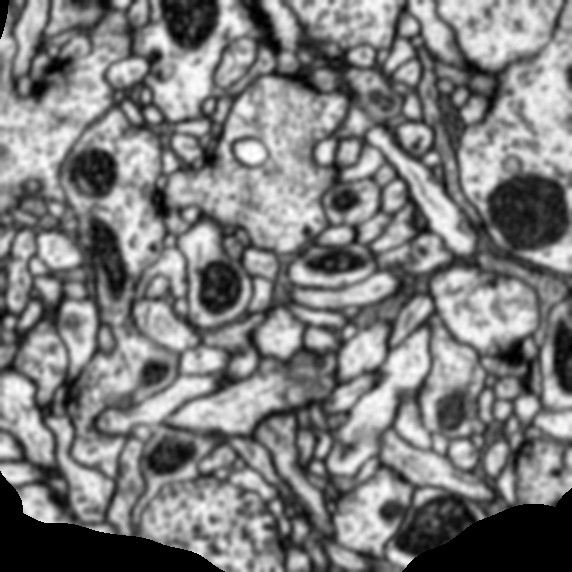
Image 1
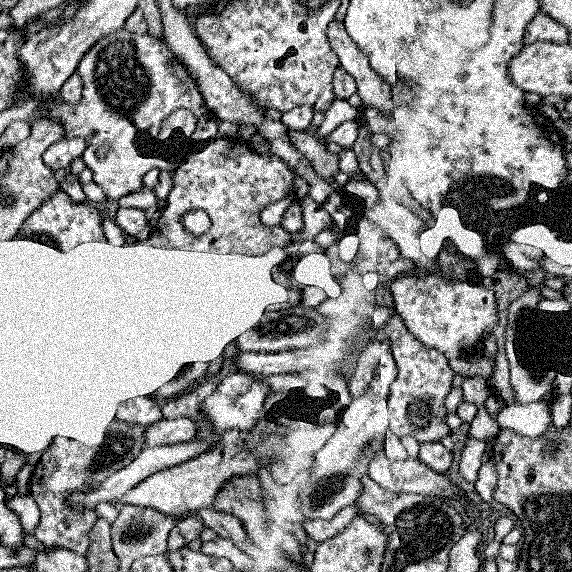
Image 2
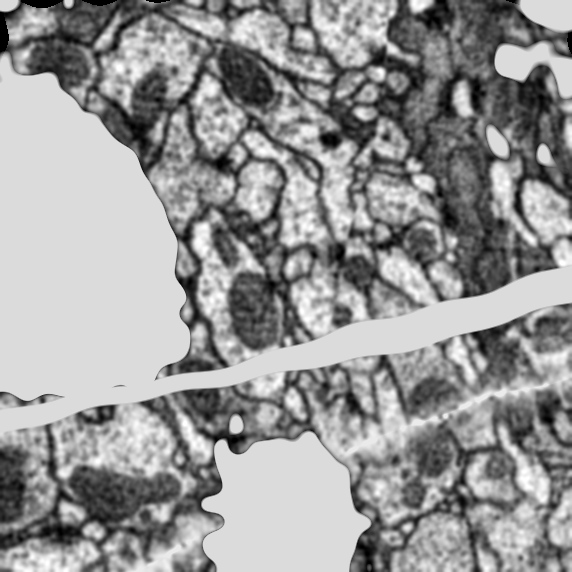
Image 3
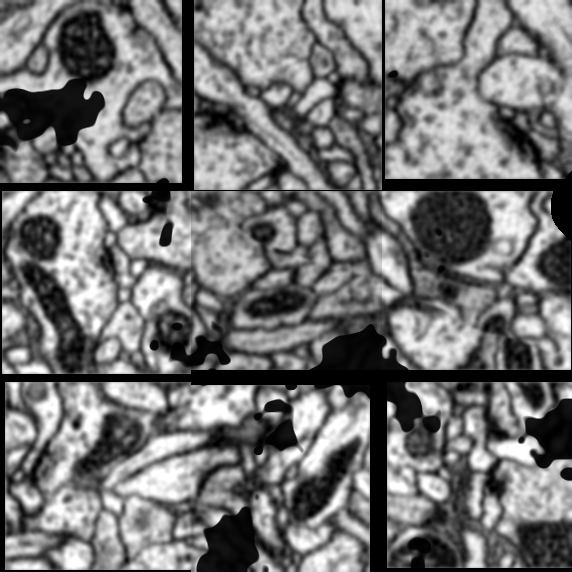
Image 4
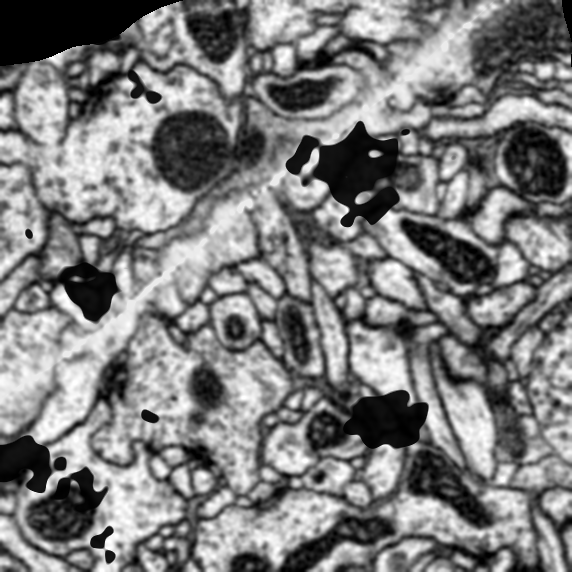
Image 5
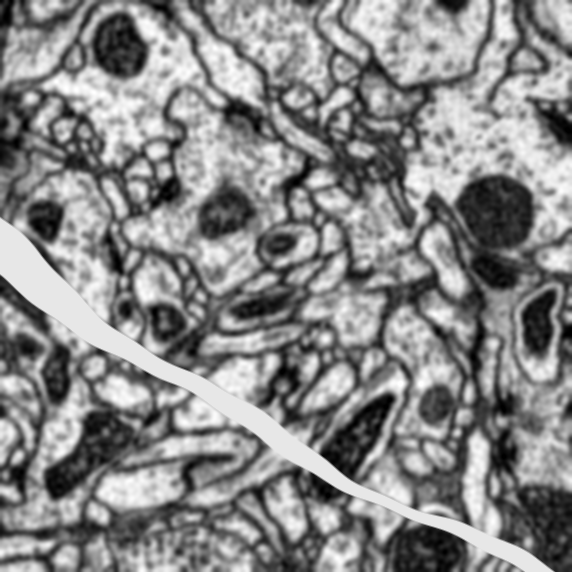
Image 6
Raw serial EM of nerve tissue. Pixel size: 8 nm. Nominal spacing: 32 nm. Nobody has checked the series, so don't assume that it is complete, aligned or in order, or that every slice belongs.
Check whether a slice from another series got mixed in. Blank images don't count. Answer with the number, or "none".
3

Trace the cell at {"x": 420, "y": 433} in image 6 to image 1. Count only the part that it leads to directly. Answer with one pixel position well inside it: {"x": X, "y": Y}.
{"x": 449, "y": 406}

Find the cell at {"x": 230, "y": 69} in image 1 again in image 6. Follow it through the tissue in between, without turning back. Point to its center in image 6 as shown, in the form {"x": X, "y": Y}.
{"x": 222, "y": 155}

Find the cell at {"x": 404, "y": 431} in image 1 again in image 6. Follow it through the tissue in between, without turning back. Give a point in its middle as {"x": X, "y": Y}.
{"x": 418, "y": 464}

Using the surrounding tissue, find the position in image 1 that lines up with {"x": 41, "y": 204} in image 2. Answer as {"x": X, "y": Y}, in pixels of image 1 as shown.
{"x": 99, "y": 123}

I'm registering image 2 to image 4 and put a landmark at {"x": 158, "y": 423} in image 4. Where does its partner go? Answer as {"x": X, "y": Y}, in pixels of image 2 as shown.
{"x": 153, "y": 434}

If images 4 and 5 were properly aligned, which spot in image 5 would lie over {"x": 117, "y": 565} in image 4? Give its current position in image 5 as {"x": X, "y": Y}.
{"x": 562, "y": 464}

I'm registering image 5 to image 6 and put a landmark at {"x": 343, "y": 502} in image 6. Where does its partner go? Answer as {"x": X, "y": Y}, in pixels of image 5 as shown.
{"x": 495, "y": 249}

